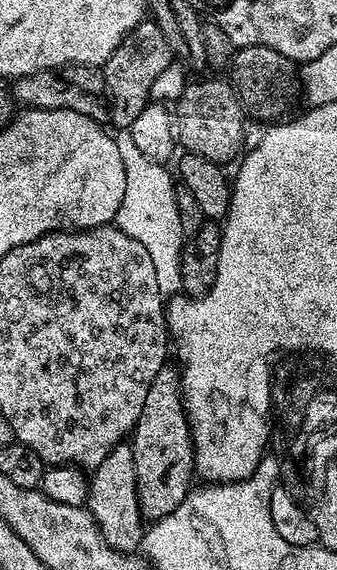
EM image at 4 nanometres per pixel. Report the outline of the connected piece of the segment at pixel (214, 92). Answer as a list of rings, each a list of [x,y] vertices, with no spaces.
[[[205,80],[202,84],[186,83],[182,96],[175,101],[175,140],[180,147],[182,144],[185,152],[194,152],[225,166],[233,155],[236,157],[242,151],[247,116],[232,84],[221,80]]]

